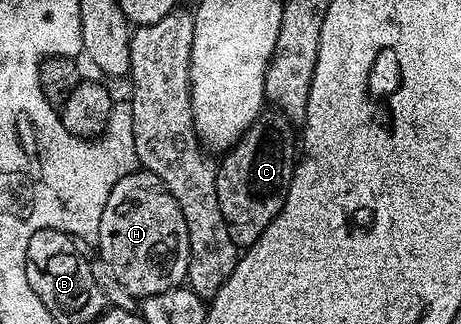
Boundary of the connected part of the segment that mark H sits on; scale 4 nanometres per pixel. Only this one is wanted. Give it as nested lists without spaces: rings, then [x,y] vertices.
[[[131,171],[113,185],[101,216],[98,247],[98,258],[113,269],[114,276],[136,297],[165,293],[187,278],[191,260],[189,225],[185,225],[185,213],[181,213],[181,205],[177,205],[165,181],[152,171]]]

